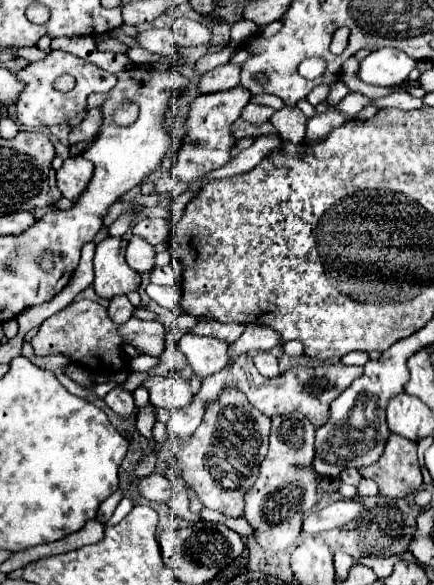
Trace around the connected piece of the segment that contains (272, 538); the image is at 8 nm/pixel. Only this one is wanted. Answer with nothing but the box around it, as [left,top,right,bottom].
[244,416,318,552]

